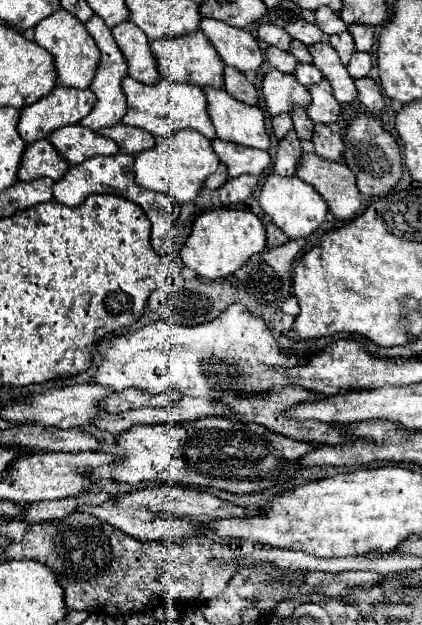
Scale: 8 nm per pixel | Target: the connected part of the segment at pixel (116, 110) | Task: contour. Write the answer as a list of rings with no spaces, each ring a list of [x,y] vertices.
[[[93,16],[87,24],[85,24],[87,32],[93,36],[93,40],[97,42],[99,50],[101,50],[101,62],[99,62],[99,68],[97,68],[97,76],[93,78],[91,82],[91,90],[95,92],[97,96],[97,102],[93,106],[93,110],[89,112],[89,116],[85,116],[81,120],[81,126],[85,128],[91,128],[91,130],[101,130],[105,126],[113,126],[113,124],[119,124],[121,118],[125,116],[127,112],[127,100],[125,100],[125,94],[123,94],[123,88],[121,88],[121,78],[127,76],[127,62],[123,60],[121,56],[121,50],[111,34],[111,30],[105,26],[105,22],[99,18],[99,16]]]

